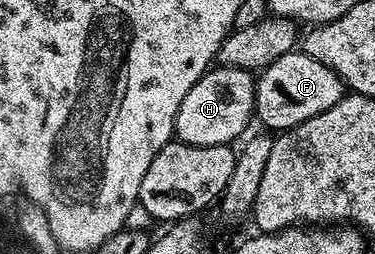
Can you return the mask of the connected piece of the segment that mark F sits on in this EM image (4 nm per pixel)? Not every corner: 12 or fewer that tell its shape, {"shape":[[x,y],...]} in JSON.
{"shape":[[302,51],[258,74],[257,121],[292,129],[345,96],[343,80]]}

